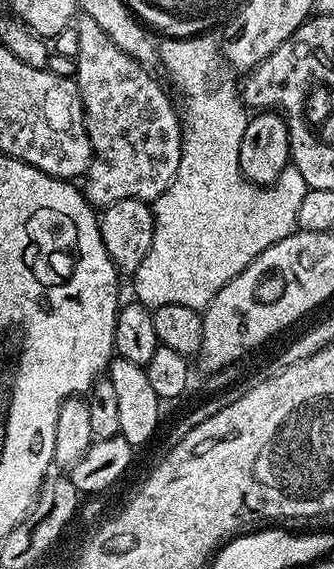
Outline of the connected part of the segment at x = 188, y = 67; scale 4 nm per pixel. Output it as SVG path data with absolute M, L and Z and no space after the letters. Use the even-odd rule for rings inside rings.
M168 37L158 45L160 65L172 80L171 88L184 96L182 128L180 131L180 162L170 187L154 202L154 239L146 259L134 274L135 300L152 309L170 303L202 311L212 302L214 295L243 271L266 247L286 239L297 232L298 207L308 194L302 171L294 167L283 169L272 185L253 185L240 170L240 144L242 131L250 116L247 106L236 90L236 82L220 52L217 38Z

